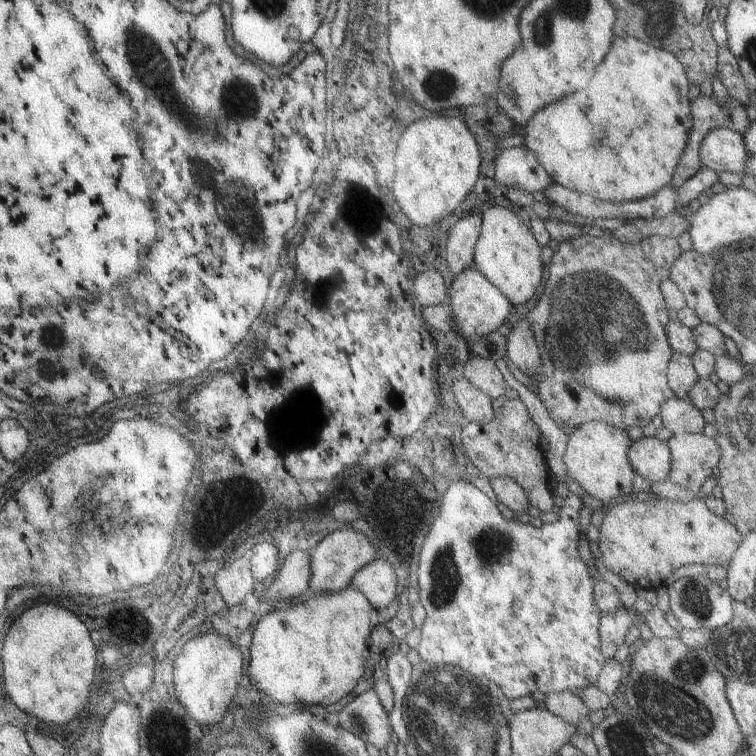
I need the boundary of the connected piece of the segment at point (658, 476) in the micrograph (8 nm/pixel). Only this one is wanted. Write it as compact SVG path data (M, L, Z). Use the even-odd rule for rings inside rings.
M641 437L629 444L627 460L631 470L649 483L664 481L669 472L669 450L666 441Z

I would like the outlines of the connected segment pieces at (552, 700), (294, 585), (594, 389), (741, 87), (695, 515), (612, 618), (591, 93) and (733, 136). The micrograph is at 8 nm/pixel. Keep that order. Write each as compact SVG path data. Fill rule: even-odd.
M548 692L543 696L544 707L569 724L576 725L589 711L578 696L570 692Z
M303 551L290 552L275 572L273 582L263 592L263 600L304 596L309 582L309 555Z
M580 234L558 244L548 264L547 278L537 286L543 291L539 291L535 306L530 307L525 314L541 362L539 372L527 378L531 386L536 388L537 398L549 418L567 436L579 424L589 421L603 422L624 431L633 426L643 428L658 414L661 402L674 396L666 381L666 364L672 350L665 336L665 326L669 321L668 308L659 285L668 278L670 268L679 254L676 239L657 235L625 243L604 234L599 237Z
M718 46L717 49L717 78L723 84L728 96L741 106L749 102L749 92L745 88L745 80L739 72L737 61L726 46Z
M649 494L643 502L628 497L618 500L611 508L603 511L598 528L598 548L603 566L609 572L621 576L633 587L645 590L657 589L664 579L680 566L700 564L713 567L726 567L741 541L741 534L723 515L715 515L705 507L701 499L693 497L683 500L671 500Z
M622 605L609 614L600 614L598 622L599 652L604 660L612 658L617 646L623 642L625 634L633 626L636 619L635 610Z
M614 36L585 88L543 106L529 118L522 146L535 156L550 180L563 188L613 203L643 199L669 182L687 144L691 130L689 87L684 68L671 52L630 36Z
M727 128L710 130L699 146L699 166L717 173L743 174L746 157L742 135Z

